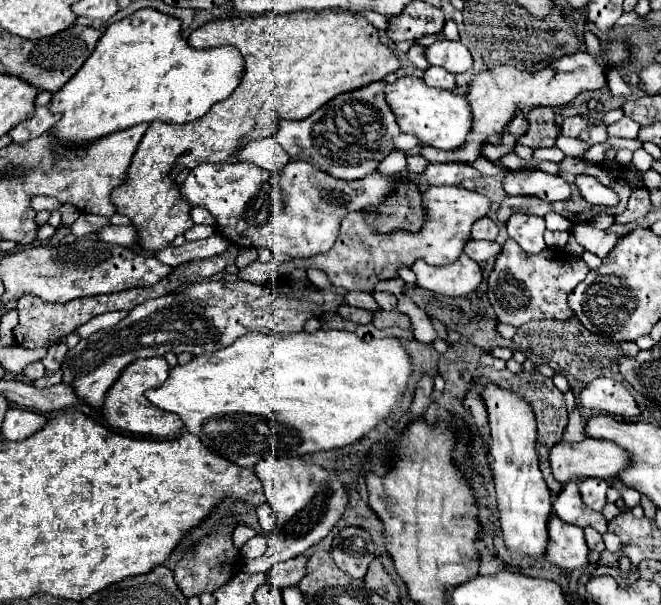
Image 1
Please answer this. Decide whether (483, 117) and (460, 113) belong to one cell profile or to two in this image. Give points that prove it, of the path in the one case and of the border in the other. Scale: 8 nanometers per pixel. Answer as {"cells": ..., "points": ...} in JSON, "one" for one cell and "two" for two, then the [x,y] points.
{"cells":"two","points":[[428,147],[452,151],[466,144],[467,137],[472,133],[473,114],[472,105],[465,96]]}

